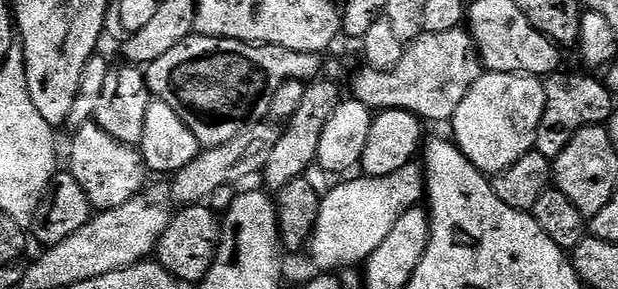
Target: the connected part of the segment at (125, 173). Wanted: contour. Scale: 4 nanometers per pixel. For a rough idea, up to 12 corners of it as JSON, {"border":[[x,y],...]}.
{"border":[[96,124],[73,130],[68,171],[94,211],[147,188],[141,152]]}

